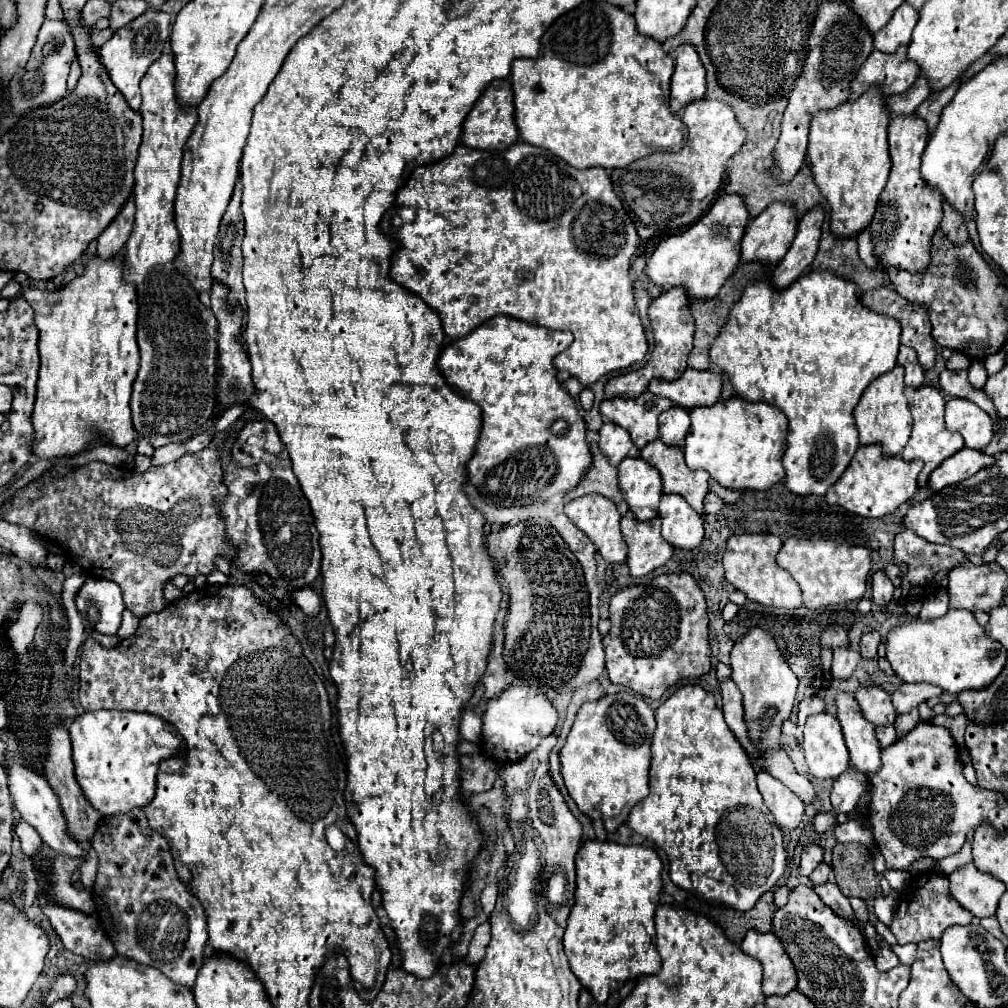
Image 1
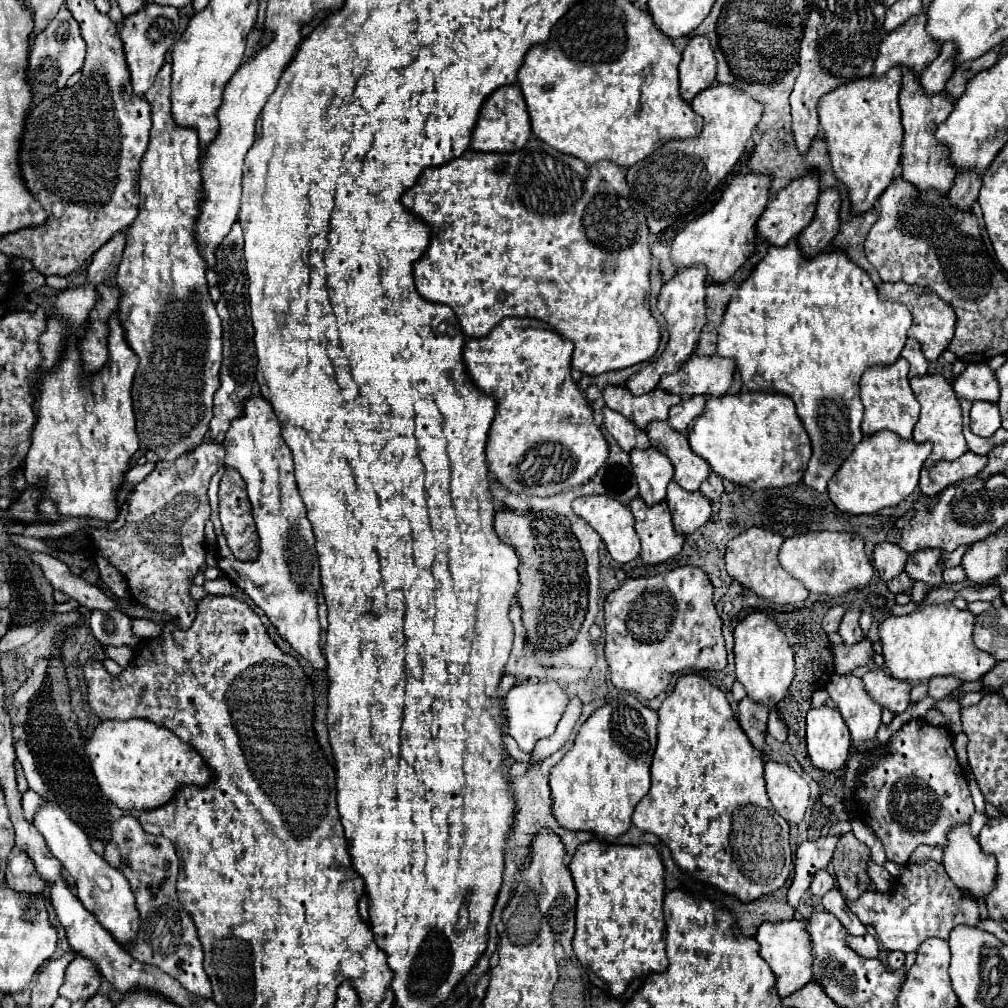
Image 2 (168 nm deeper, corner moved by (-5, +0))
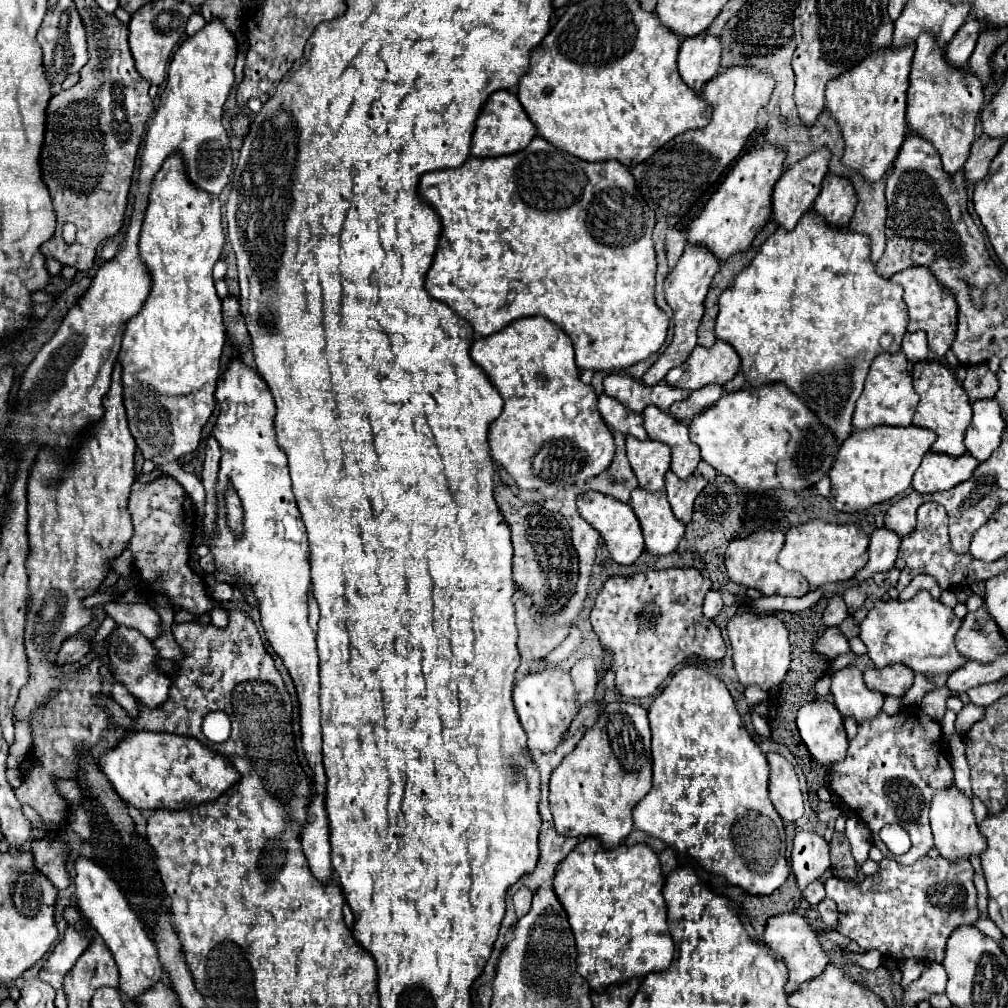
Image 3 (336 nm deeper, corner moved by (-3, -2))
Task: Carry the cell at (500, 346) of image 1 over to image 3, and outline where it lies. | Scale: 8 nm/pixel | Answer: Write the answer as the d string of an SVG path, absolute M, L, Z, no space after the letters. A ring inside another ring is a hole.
M544 317L516 319L494 335L478 337L472 343L470 357L484 369L490 383L504 399L502 415L490 423L488 445L492 459L512 475L518 489L540 489L546 485L570 487L586 483L612 463L616 449L614 437L598 413L594 389L580 381L580 371L574 363L572 341L560 327ZM562 407L564 411L572 413L572 419L564 415Z

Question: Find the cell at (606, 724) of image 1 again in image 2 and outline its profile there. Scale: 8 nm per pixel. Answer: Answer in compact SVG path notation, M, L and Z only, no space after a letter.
M630 693L610 699L584 721L572 749L550 773L552 815L560 827L590 831L606 843L612 843L630 829L634 807L650 789L656 725L656 711L642 705Z

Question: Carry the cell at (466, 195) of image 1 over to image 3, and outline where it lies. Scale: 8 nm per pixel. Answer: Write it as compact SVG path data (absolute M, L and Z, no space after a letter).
M534 137L524 151L518 151L512 155L488 157L488 159L468 157L462 167L424 173L418 183L418 197L426 205L430 205L442 221L442 235L438 241L438 249L436 249L432 267L426 275L426 291L430 293L430 297L446 303L452 311L462 315L472 325L476 335L480 337L492 335L500 331L502 327L506 327L508 323L522 317L530 317L530 315L546 317L548 321L556 323L572 339L574 351L576 351L576 365L582 371L584 369L622 371L648 359L652 353L656 353L664 345L670 321L668 321L668 315L664 315L654 303L654 273L656 273L656 259L654 259L656 253L654 253L654 243L652 243L652 229L656 223L654 211L652 207L646 207L644 203L640 203L640 195L636 191L636 183L628 167L620 165L618 161L588 163L556 149L542 137Z

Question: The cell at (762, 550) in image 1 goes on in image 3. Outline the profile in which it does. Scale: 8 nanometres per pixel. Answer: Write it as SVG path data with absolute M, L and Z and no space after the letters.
M756 531L744 539L730 541L724 563L726 573L734 583L740 583L744 587L752 587L762 591L764 595L784 595L784 597L804 597L810 591L808 581L792 571L786 571L778 565L776 557L780 553L780 547L784 543L784 533L780 531Z

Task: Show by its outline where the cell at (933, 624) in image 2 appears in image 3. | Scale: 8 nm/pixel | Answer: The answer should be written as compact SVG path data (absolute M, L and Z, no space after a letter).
M920 591L910 601L878 601L868 617L860 623L860 639L868 647L868 657L878 669L894 663L910 667L914 673L928 677L952 673L966 663L966 657L954 647L954 637L962 625L962 619L954 615L952 607L932 599L928 591Z

